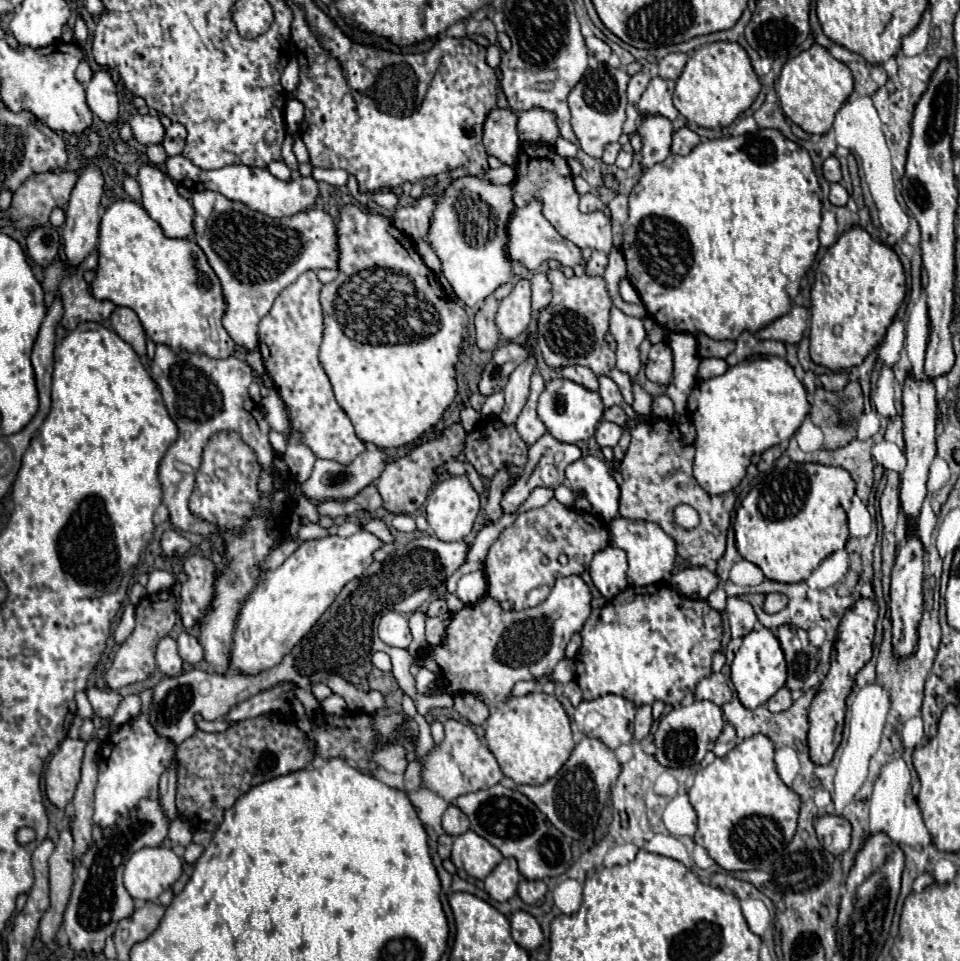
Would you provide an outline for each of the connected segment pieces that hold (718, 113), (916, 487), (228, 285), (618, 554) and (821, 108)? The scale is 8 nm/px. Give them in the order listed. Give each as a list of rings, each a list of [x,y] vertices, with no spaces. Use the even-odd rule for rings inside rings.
[[[712,42],[698,48],[686,62],[674,92],[674,106],[688,120],[702,128],[726,128],[746,112],[760,92],[760,80],[740,44]]]
[[[912,374],[904,382],[904,396],[902,396],[902,420],[904,420],[904,442],[906,442],[906,470],[900,480],[900,502],[906,512],[908,520],[916,520],[920,514],[920,506],[926,496],[926,480],[928,480],[928,466],[936,456],[936,424],[938,424],[938,406],[936,406],[936,388],[930,378],[916,380]]]
[[[212,190],[194,192],[192,206],[196,210],[194,240],[222,282],[226,302],[222,326],[236,346],[256,348],[260,318],[270,310],[272,300],[302,272],[336,268],[338,264],[336,220],[324,210],[304,210],[296,216],[276,220]]]
[[[608,546],[596,552],[590,562],[590,576],[604,598],[612,598],[628,586],[626,568],[626,552],[622,548]]]
[[[818,44],[800,52],[796,58],[788,60],[782,68],[776,94],[784,114],[808,134],[826,134],[832,128],[834,116],[852,92],[852,72],[850,68],[830,56],[830,52]]]

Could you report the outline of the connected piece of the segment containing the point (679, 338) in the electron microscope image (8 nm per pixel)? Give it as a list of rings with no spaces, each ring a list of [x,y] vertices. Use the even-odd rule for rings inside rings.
[[[671,332],[668,336],[668,344],[674,352],[674,380],[668,384],[666,394],[672,398],[676,414],[686,414],[686,400],[696,384],[694,374],[700,364],[698,358],[698,344],[696,338],[687,332]]]

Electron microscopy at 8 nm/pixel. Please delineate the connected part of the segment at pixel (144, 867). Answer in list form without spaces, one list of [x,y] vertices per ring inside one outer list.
[[[166,846],[142,848],[124,868],[124,886],[132,898],[156,900],[182,874],[182,860]]]

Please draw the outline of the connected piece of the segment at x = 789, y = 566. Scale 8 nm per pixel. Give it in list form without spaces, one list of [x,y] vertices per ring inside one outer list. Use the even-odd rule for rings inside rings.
[[[798,464],[776,466],[756,480],[752,490],[742,500],[736,512],[736,530],[742,546],[736,546],[742,558],[756,564],[768,580],[782,584],[796,584],[808,580],[810,574],[820,566],[820,562],[836,550],[842,550],[848,542],[848,522],[846,512],[838,500],[838,480],[848,480],[848,472],[836,466],[822,464]]]

